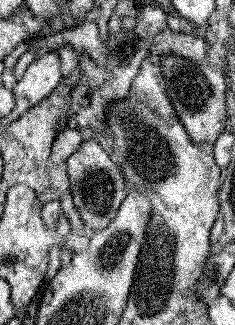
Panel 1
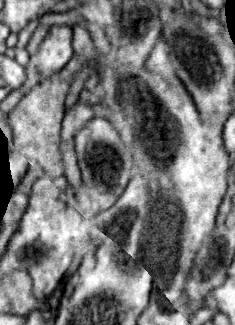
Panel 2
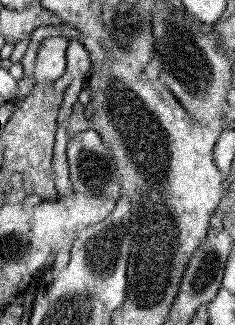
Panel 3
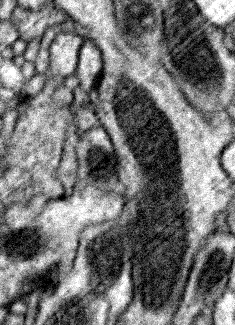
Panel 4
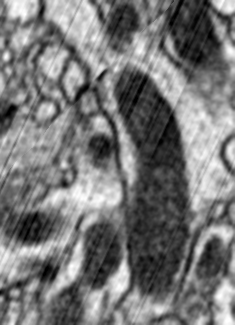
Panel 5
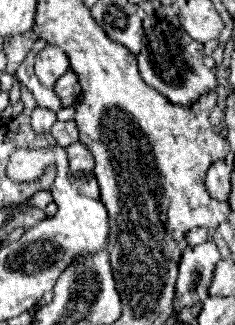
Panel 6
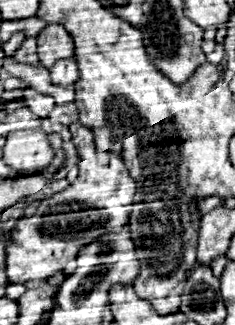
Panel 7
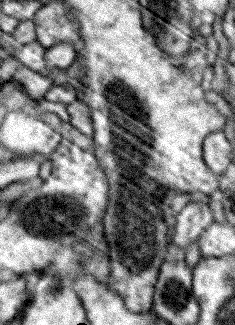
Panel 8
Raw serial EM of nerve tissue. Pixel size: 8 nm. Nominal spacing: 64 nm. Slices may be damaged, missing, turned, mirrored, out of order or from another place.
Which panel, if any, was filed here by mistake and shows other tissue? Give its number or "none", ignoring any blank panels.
none

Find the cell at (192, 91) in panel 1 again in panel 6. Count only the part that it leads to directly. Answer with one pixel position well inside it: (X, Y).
(172, 63)

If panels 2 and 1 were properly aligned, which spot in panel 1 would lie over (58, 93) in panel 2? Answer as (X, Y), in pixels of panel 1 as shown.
(47, 118)

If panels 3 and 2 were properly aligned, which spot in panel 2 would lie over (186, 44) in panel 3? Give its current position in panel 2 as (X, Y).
(192, 29)

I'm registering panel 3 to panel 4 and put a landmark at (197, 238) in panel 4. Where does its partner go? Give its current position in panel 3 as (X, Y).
(190, 235)

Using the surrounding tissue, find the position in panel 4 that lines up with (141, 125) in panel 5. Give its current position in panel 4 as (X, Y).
(139, 136)

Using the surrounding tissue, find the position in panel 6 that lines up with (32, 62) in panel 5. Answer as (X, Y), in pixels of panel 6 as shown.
(27, 71)

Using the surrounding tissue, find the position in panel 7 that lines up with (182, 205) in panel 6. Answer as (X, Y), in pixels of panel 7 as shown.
(204, 173)

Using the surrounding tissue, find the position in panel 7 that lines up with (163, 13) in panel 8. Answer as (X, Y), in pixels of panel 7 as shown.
(164, 31)

